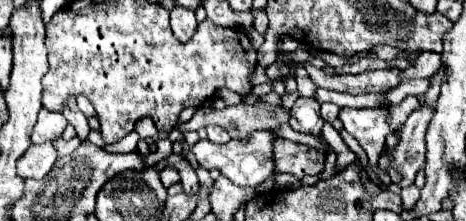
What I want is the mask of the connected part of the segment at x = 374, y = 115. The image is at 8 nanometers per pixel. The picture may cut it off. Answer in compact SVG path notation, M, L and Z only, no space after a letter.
M406 96L400 104L396 106L388 106L388 108L362 108L362 110L356 110L356 108L340 108L338 112L338 120L342 120L342 126L348 134L352 134L360 146L364 148L364 152L368 154L368 162L370 162L370 168L378 174L378 178L381 180L382 184L388 186L392 181L388 174L380 172L378 168L378 158L386 146L384 138L386 134L390 132L398 132L402 128L402 124L406 122L406 118L416 110L420 108L420 100L416 96Z

